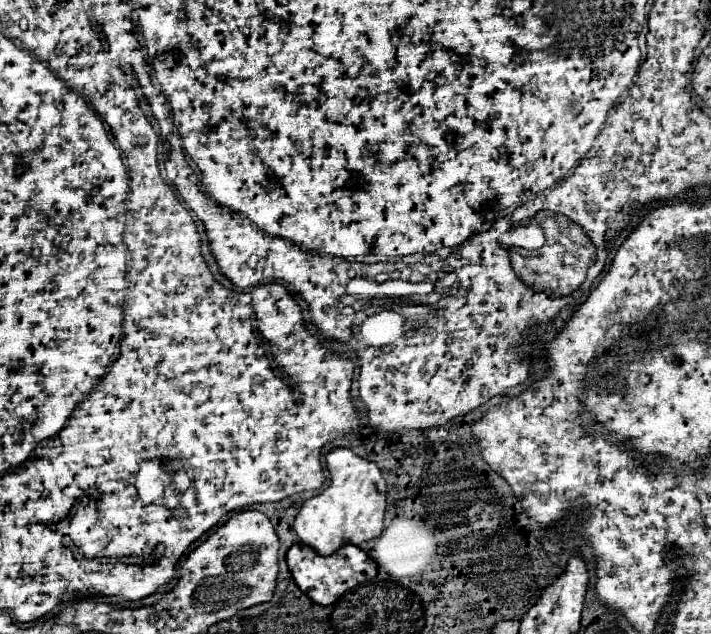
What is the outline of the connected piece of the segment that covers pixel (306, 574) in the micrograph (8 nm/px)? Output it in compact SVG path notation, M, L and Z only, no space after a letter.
M297 542L287 552L287 564L301 592L305 592L309 598L313 598L321 606L333 606L345 592L377 576L375 560L371 560L367 552L363 552L359 546L353 546L353 544L339 548L331 556L321 556L321 554L315 554L315 550L311 550L309 546Z

